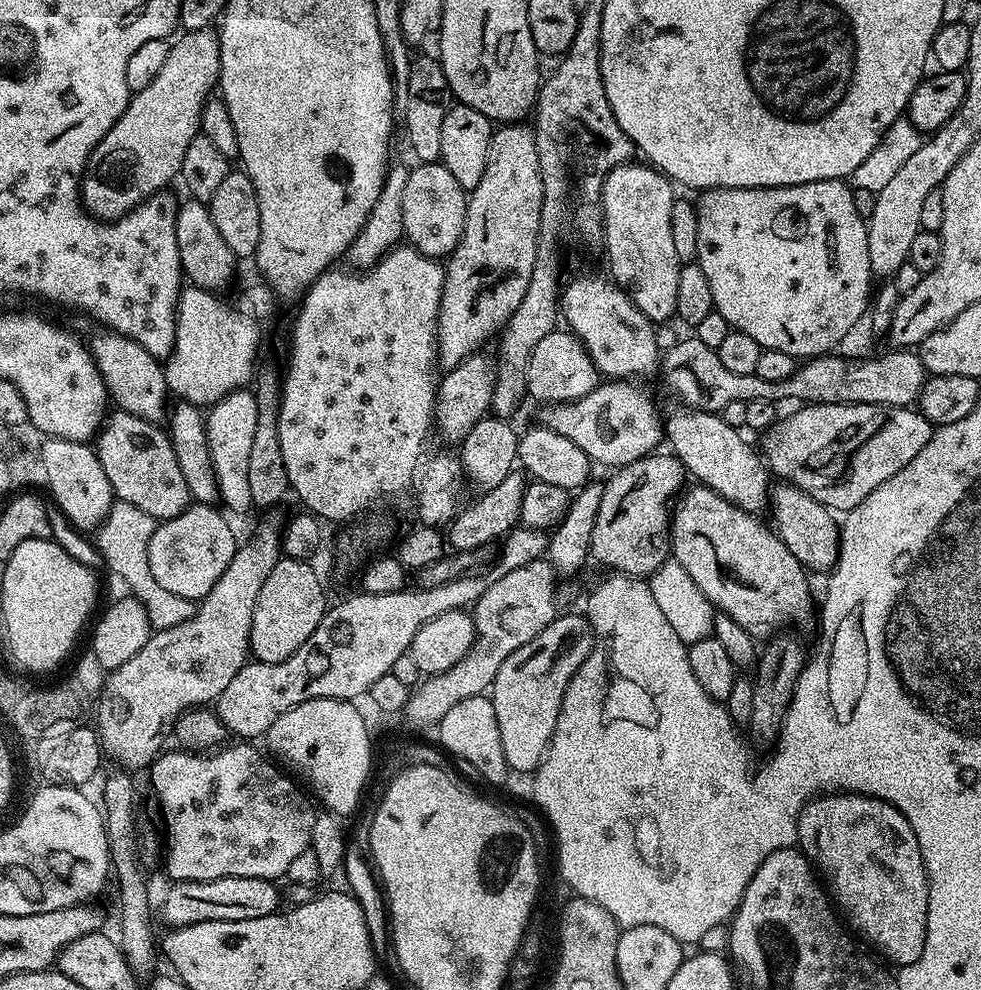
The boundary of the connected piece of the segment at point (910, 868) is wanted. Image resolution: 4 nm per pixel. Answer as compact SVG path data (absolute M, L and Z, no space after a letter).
M837 792L835 794L821 794L805 803L800 816L796 819L796 839L798 847L813 865L822 873L823 883L834 901L835 907L842 913L843 919L853 924L862 935L868 936L868 940L888 960L893 960L896 966L913 964L922 958L922 950L926 942L926 910L928 909L928 875L924 869L922 850L918 846L918 838L914 830L910 830L910 822L892 804L880 800L876 796L862 796L859 792Z

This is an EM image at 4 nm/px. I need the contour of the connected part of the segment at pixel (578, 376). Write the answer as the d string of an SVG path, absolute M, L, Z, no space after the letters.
M557 330L546 334L546 338L542 338L542 342L534 346L534 350L530 350L530 362L526 366L526 382L528 383L527 395L531 399L533 396L534 399L541 400L539 402L541 405L551 406L577 400L588 394L590 390L594 390L598 383L598 373L590 354L584 349L584 343L567 330Z

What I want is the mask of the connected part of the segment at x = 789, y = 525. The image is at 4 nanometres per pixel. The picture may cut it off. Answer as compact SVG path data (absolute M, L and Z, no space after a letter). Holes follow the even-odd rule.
M776 482L770 488L770 513L771 523L780 541L798 558L798 562L809 573L827 573L836 564L840 553L840 530L841 525L832 509L826 507L822 502L810 498L798 486ZM836 519L836 520L835 520ZM776 523L776 524L775 524Z

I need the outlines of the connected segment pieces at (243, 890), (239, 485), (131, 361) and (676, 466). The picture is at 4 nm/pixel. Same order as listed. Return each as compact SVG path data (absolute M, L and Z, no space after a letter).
M223 876L202 882L178 880L165 894L164 901L160 904L160 912L164 915L165 922L172 928L181 928L207 920L234 922L250 918L266 918L281 907L280 892L276 886L271 880L237 876Z
M237 390L226 394L218 403L207 409L206 423L210 462L214 462L214 478L218 478L219 503L225 509L233 508L236 512L251 509L253 503L250 498L250 446L254 443L254 426L258 426L255 391Z
M99 330L90 340L92 360L102 374L102 382L108 391L108 399L119 411L129 412L146 422L159 425L170 408L170 393L164 377L164 364L150 355L145 348L111 330Z
M649 454L617 467L613 471L616 473L603 481L604 493L598 505L598 516L594 518L590 556L593 561L605 564L608 570L644 578L669 559L670 505L685 487L686 473L677 456L660 455Z

